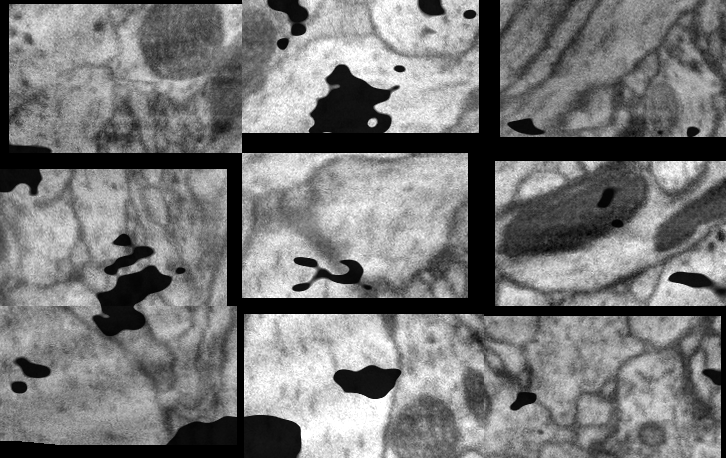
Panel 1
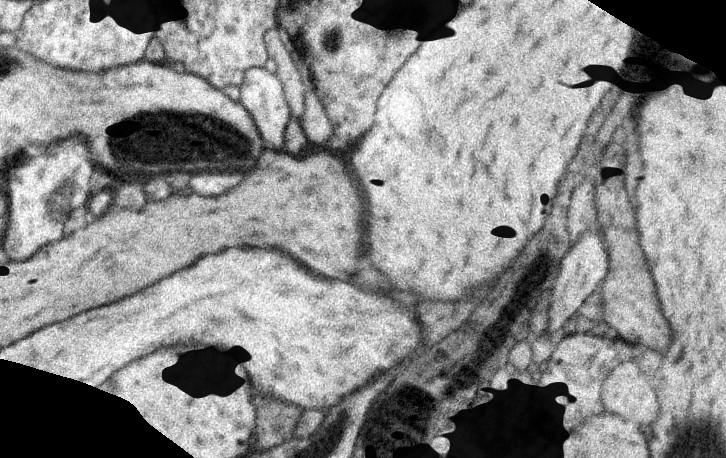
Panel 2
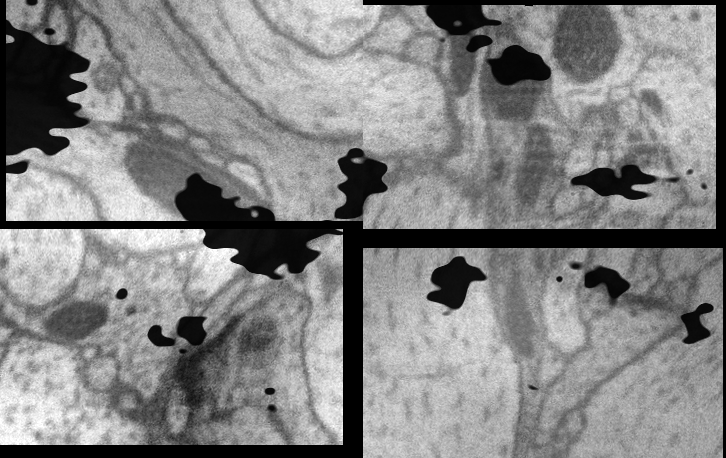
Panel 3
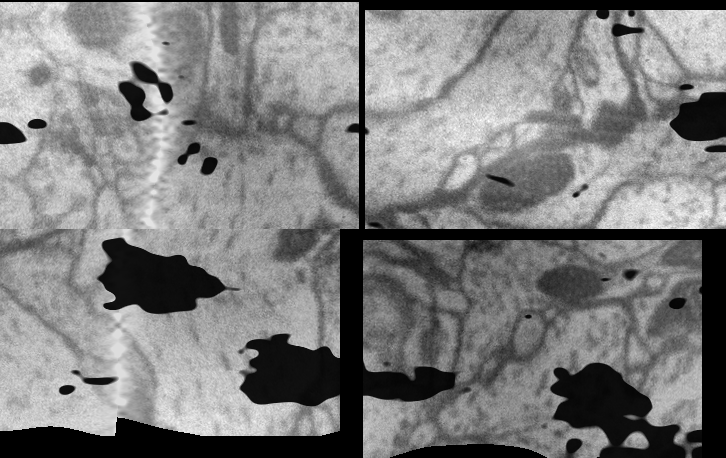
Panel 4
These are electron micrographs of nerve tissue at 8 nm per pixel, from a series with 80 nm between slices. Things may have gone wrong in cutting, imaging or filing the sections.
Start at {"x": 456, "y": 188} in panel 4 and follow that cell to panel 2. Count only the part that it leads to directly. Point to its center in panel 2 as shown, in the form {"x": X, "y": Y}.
{"x": 206, "y": 183}

